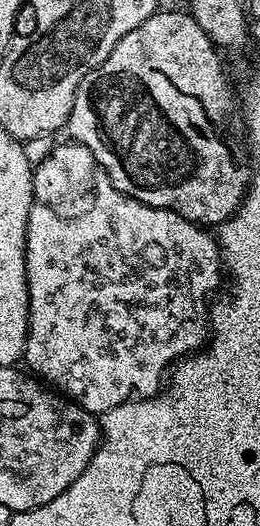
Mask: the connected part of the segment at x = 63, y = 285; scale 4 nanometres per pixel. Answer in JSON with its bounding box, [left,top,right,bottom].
[22,140,225,416]

